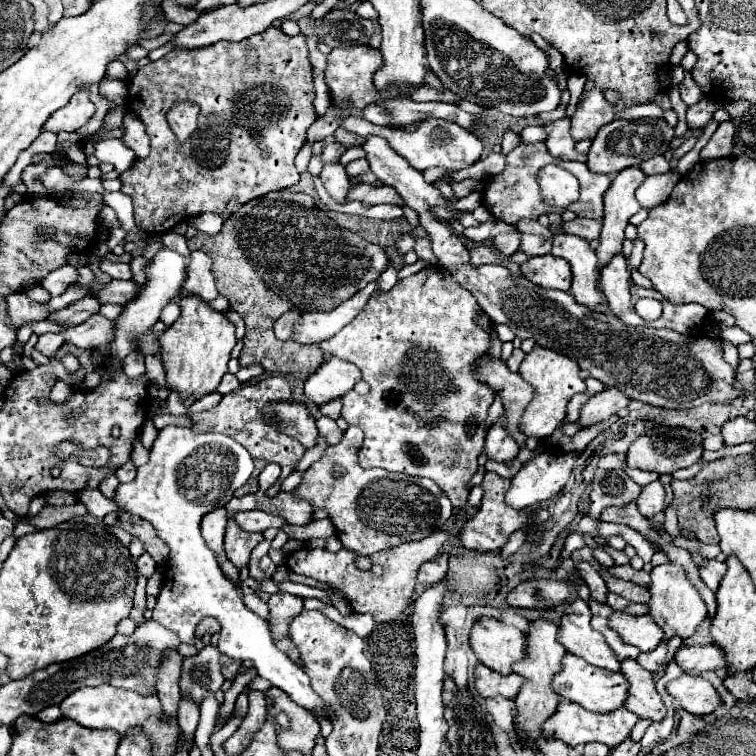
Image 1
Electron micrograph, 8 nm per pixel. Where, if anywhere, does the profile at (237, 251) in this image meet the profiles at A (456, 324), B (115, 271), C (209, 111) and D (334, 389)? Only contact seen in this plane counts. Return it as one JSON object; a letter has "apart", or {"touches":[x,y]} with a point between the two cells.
{"A":{"touches":[322,350]},"B":"apart","C":{"touches":[265,195]},"D":{"touches":[317,368]}}

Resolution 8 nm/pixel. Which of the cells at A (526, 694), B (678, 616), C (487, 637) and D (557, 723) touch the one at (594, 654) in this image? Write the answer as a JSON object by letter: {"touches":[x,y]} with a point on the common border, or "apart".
{"A":{"touches":[558,640]},"B":"apart","C":"apart","D":"apart"}

